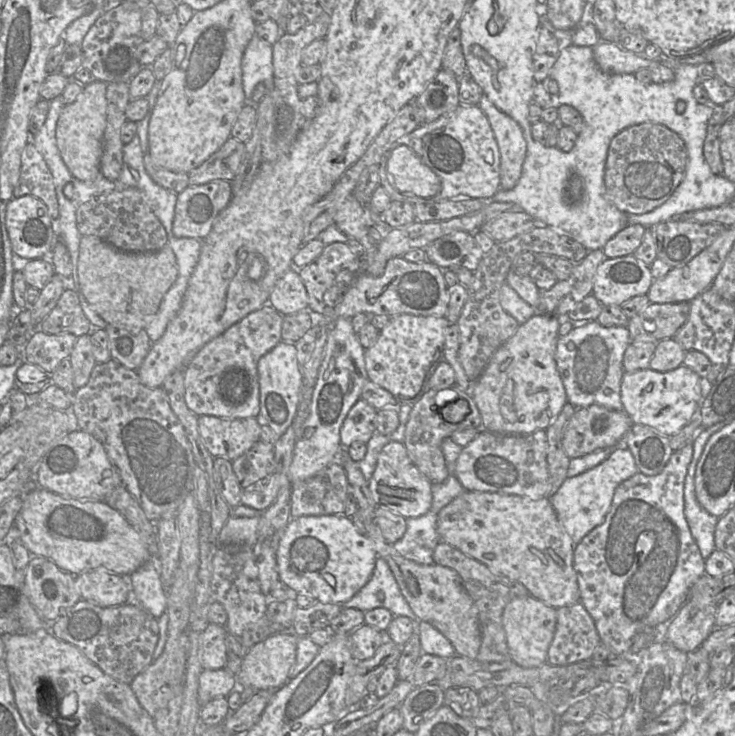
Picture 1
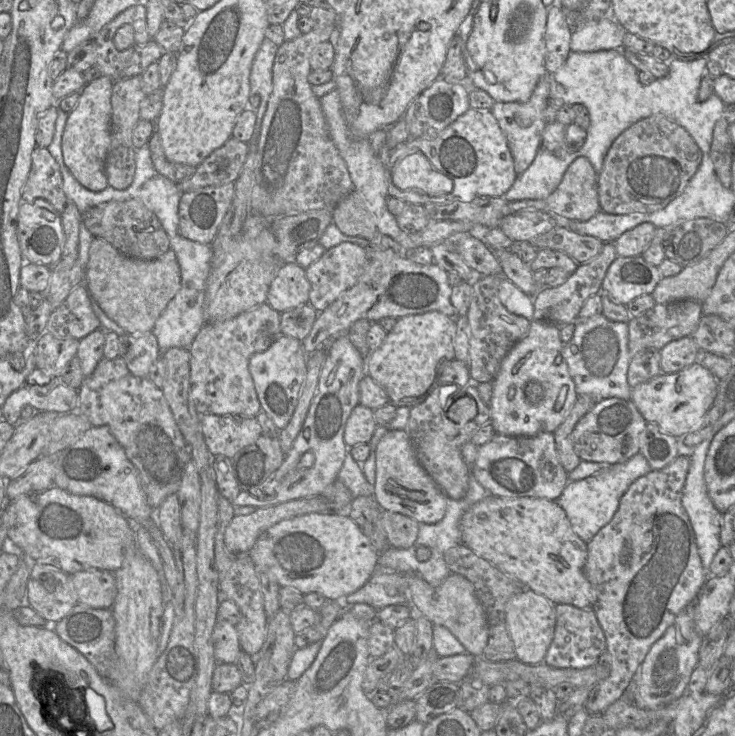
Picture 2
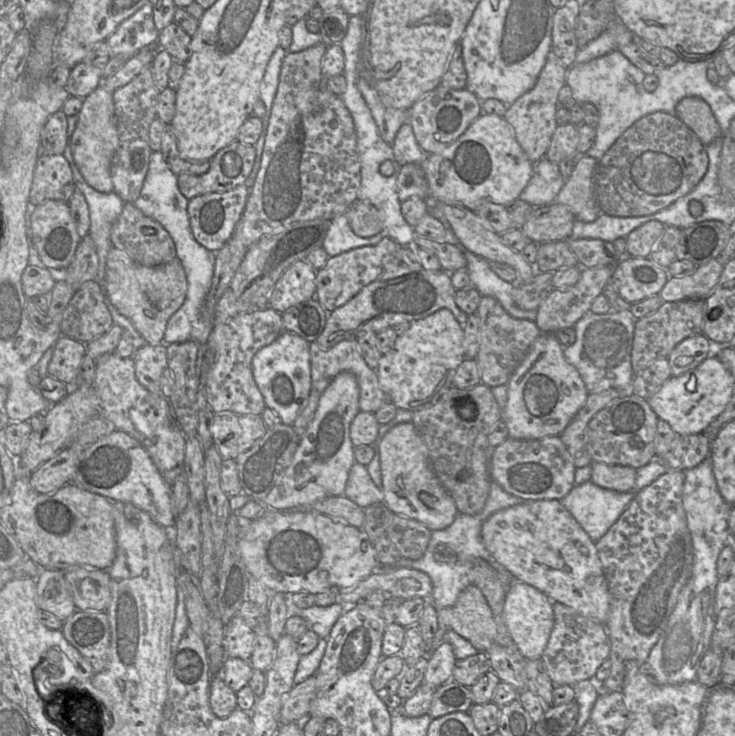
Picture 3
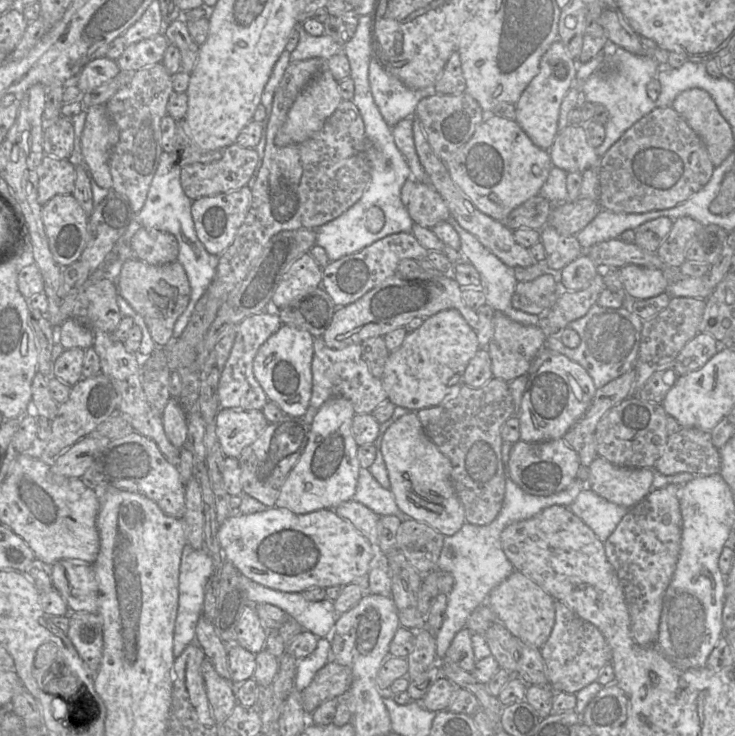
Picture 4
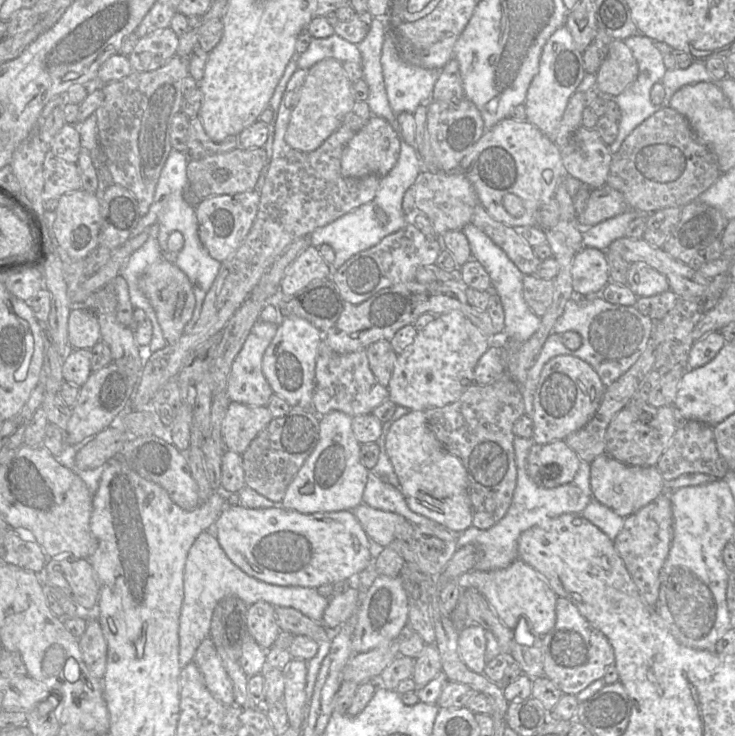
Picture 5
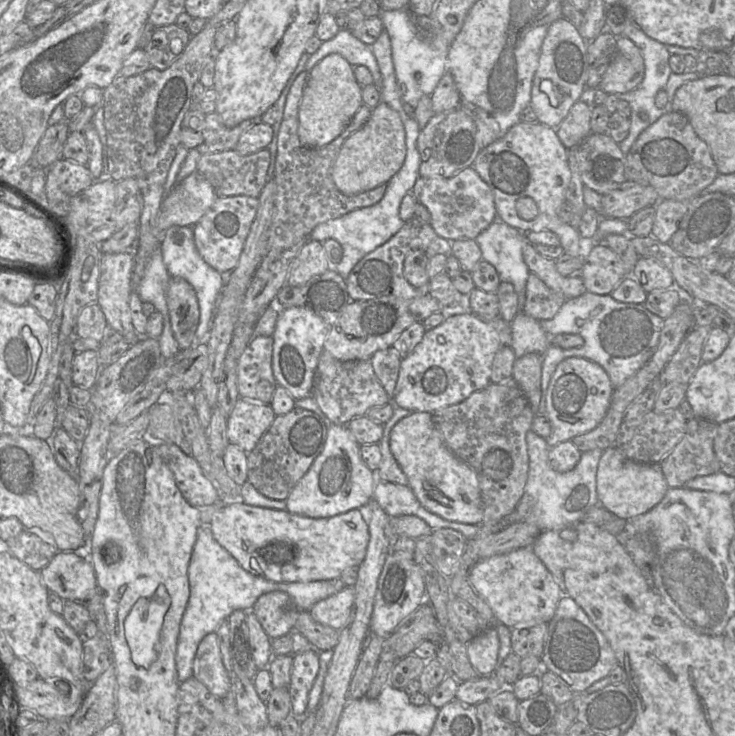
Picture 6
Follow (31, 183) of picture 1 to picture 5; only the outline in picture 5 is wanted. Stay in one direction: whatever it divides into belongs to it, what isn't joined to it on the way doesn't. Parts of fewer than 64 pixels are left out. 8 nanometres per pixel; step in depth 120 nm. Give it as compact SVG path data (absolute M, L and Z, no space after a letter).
M49 156L44 163L44 189L42 199L48 211L57 209L62 195L82 189L82 179L76 163Z

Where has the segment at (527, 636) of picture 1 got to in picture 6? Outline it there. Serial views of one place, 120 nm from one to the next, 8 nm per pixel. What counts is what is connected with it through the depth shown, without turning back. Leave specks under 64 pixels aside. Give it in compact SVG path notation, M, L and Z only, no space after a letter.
M531 547L481 560L468 579L493 611L496 622L511 629L516 625L548 623L563 595L558 583Z

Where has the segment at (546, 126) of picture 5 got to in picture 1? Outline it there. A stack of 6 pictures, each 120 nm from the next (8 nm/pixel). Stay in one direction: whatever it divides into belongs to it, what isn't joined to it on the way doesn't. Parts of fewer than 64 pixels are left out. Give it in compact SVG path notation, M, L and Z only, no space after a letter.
M485 94L478 106L487 116L499 147L500 189L510 190L521 177L527 153L523 131L514 119L498 109Z

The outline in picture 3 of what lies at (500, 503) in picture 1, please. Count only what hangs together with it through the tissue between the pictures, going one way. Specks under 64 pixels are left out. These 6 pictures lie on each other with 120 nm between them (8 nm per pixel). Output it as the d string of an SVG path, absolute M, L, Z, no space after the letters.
M527 500L492 514L482 525L486 549L517 580L543 592L552 602L560 602L578 614L605 624L610 594L595 542L559 500Z

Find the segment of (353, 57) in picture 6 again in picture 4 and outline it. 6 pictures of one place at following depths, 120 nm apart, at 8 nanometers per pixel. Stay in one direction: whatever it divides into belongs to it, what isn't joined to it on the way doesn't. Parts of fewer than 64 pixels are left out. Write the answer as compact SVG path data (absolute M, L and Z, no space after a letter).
M298 23L296 28L299 32L299 42L290 53L291 61L310 58L320 58L327 61L333 55L344 51L344 44L337 42L329 35L312 36L305 30L303 23Z

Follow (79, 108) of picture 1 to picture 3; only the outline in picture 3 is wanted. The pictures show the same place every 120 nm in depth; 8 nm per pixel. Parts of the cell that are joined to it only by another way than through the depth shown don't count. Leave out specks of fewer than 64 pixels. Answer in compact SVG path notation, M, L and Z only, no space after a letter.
M99 85L83 99L78 121L69 141L75 164L84 180L101 193L114 190L110 175L110 164L118 144L119 135L115 117L113 92Z

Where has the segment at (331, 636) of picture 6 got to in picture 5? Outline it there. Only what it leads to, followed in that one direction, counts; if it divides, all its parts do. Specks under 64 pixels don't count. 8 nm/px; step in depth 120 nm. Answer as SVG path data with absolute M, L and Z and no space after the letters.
M275 607L275 619L281 631L308 636L318 644L332 636L323 623L310 619L294 608Z

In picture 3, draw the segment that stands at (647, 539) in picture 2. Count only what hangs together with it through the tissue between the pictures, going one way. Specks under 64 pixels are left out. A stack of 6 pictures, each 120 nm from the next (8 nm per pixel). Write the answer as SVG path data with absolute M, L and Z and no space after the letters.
M670 469L669 472L661 475L650 485L640 490L634 499L630 502L626 510L622 513L619 519L612 525L608 532L597 542L595 542L599 559L602 563L604 575L608 584L610 594L610 607L607 620L604 624L607 635L610 640L610 654L609 660L611 662L611 671L609 676L602 683L597 683L600 687L600 692L622 692L623 684L626 675L625 662L633 660L638 665L643 665L650 654L652 647L660 638L669 616L671 615L677 603L679 594L686 585L692 574L693 568L693 544L691 534L687 525L687 518L683 508L683 487L685 482L685 471L679 469Z

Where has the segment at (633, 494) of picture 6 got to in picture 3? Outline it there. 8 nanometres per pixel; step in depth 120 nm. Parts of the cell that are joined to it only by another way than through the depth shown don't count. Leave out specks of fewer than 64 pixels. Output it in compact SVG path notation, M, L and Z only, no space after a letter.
M592 462L591 481L604 489L627 492L636 481L637 469L621 465Z

